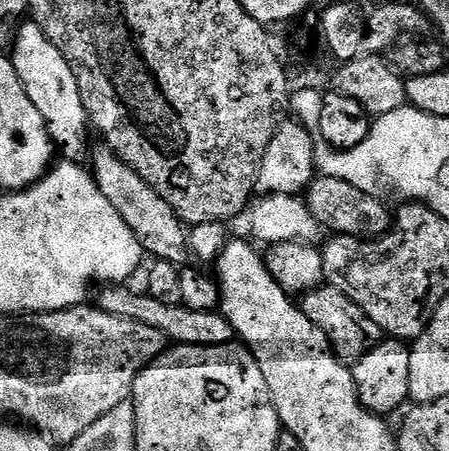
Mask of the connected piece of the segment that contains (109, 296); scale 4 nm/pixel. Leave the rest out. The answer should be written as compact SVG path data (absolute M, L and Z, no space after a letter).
M110 283L96 300L97 308L108 311L108 315L120 315L124 319L132 319L136 323L148 323L148 327L156 327L171 342L179 345L203 345L204 347L216 347L228 345L235 340L236 334L232 323L221 311L192 311L187 305L165 305L149 295L141 292L133 293L118 283Z

